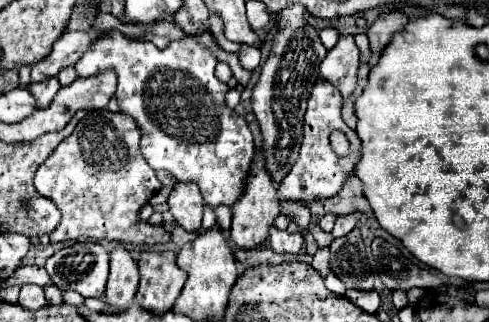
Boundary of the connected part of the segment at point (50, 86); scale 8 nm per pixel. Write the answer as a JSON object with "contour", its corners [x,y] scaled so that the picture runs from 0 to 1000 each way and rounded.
{"contour":[[[102,236],[102,242],[94,242],[94,248],[78,255],[78,261],[61,261],[57,273],[74,298],[78,335],[94,335],[102,323],[102,311],[115,298],[115,286],[123,273],[123,255],[119,255],[119,242]]]}

